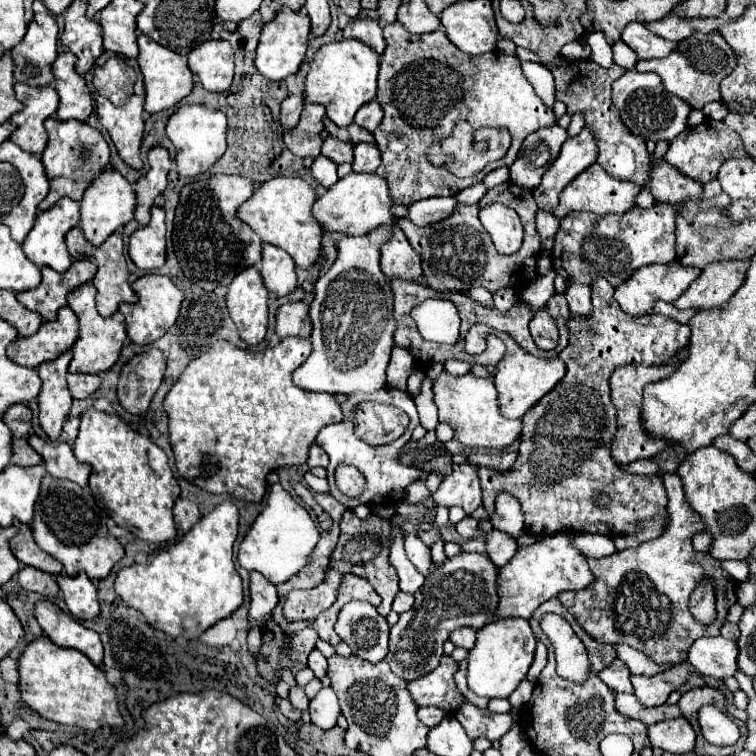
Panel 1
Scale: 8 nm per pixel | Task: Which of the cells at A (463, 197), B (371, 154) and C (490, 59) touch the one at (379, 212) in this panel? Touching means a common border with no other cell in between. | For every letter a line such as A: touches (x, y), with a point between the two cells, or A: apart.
A: apart
B: touches (363, 172)
C: touches (386, 185)

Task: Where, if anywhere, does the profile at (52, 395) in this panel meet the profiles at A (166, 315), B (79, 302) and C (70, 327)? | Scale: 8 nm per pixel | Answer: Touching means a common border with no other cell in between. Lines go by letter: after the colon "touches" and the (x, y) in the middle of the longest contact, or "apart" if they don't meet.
A: apart
B: touches (69, 361)
C: touches (53, 359)

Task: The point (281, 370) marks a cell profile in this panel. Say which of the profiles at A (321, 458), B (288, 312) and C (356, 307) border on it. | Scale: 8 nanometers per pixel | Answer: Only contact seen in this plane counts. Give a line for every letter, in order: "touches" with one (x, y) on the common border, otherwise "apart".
A: touches (308, 452)
B: touches (295, 336)
C: touches (298, 367)

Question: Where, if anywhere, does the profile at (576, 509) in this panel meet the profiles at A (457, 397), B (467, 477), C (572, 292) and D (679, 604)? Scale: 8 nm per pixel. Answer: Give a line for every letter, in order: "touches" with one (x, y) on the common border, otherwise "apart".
A: touches (521, 428)
B: touches (480, 485)
C: touches (592, 308)
D: touches (665, 494)

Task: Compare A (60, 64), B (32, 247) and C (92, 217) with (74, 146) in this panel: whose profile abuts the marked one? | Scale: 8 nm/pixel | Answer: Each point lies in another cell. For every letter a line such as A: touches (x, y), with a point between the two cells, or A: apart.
A: touches (68, 119)
B: touches (58, 200)
C: touches (92, 181)

